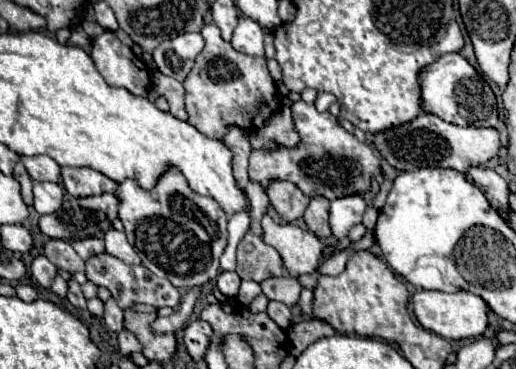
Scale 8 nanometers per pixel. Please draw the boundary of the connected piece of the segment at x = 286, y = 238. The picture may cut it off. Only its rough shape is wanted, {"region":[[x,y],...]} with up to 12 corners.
{"region":[[262,218],[264,242],[290,276],[314,272],[324,244],[306,228]]}

